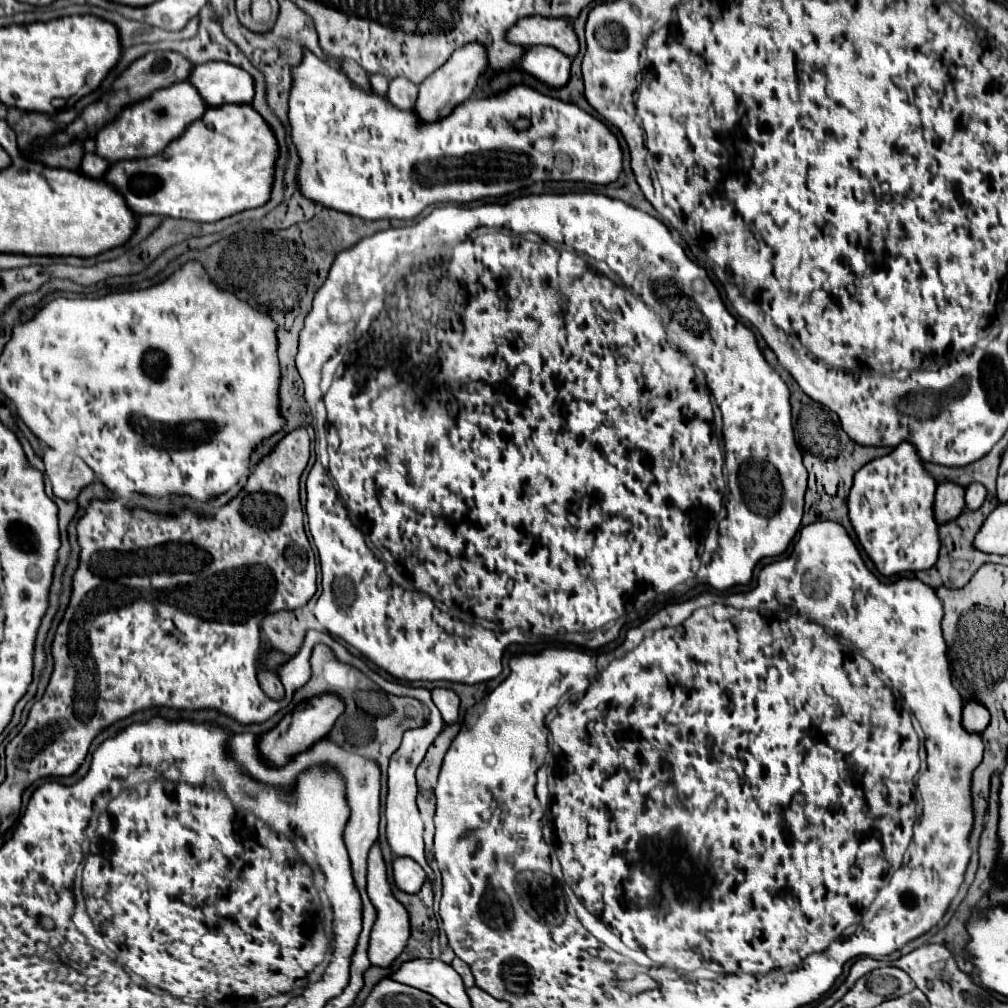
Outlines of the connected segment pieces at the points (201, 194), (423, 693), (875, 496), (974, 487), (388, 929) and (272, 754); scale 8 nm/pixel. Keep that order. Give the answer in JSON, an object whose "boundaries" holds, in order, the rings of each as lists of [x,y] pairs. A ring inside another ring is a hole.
{"boundaries":[[[[225,104],[219,108],[207,108],[205,114],[189,124],[187,130],[161,154],[141,160],[119,160],[107,168],[101,180],[123,196],[125,204],[135,216],[153,214],[175,220],[219,222],[243,210],[263,206],[269,200],[275,158],[277,142],[265,120],[249,104]]],[[[373,670],[367,672],[367,676],[375,684],[379,684],[385,692],[395,694],[395,696],[415,698],[429,708],[429,724],[423,724],[421,728],[415,728],[415,730],[407,730],[403,734],[403,742],[401,742],[399,750],[395,752],[395,756],[391,756],[391,762],[389,762],[389,782],[387,782],[389,784],[389,792],[387,792],[387,808],[385,808],[385,816],[387,816],[387,840],[389,840],[391,850],[397,856],[409,856],[409,858],[413,858],[417,862],[423,862],[423,820],[421,820],[417,804],[415,804],[415,796],[417,796],[415,770],[417,770],[419,762],[423,760],[427,748],[433,744],[433,740],[443,730],[445,722],[443,722],[439,710],[435,708],[435,704],[431,702],[431,692],[427,688],[411,688],[411,686],[405,686],[405,684],[387,682],[379,674],[375,674]]],[[[901,442],[891,454],[871,460],[857,474],[849,494],[849,518],[857,532],[857,538],[869,558],[875,562],[877,570],[883,576],[893,576],[907,570],[927,570],[937,562],[939,556],[939,524],[935,522],[933,506],[935,506],[935,490],[937,482],[925,470],[923,460],[919,458],[915,446],[911,442]]],[[[969,484],[965,490],[967,508],[981,508],[981,504],[985,502],[985,496],[987,496],[987,490],[983,484]]],[[[375,842],[371,852],[369,852],[367,892],[369,892],[371,902],[375,904],[375,910],[377,910],[377,922],[373,926],[371,940],[369,940],[369,962],[373,966],[379,966],[379,968],[389,968],[393,964],[393,960],[405,950],[407,940],[411,936],[411,926],[409,926],[409,916],[407,916],[403,904],[399,904],[399,900],[393,896],[393,890],[391,890],[391,884],[387,878],[387,866],[385,866],[379,842]]],[[[325,692],[325,694],[319,694],[311,700],[305,700],[305,702],[297,704],[289,714],[283,716],[283,720],[273,730],[269,730],[267,734],[261,736],[259,750],[261,750],[263,758],[273,766],[287,764],[289,758],[293,758],[295,754],[303,752],[303,750],[307,750],[309,746],[313,746],[317,740],[325,738],[331,732],[331,728],[335,726],[335,720],[345,710],[343,704],[345,704],[343,698],[333,694],[333,692]]]]}

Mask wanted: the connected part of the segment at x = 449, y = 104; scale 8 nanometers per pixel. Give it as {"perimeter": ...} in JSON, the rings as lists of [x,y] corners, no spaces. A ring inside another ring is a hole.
{"perimeter":[[[473,42],[473,44],[461,46],[451,56],[451,60],[447,60],[447,64],[437,68],[435,74],[431,74],[431,78],[419,84],[419,98],[415,102],[415,112],[427,122],[437,120],[439,116],[441,118],[447,116],[455,106],[465,102],[473,94],[473,90],[479,84],[479,78],[487,72],[487,68],[489,68],[489,60],[487,60],[487,48],[483,44]]]}

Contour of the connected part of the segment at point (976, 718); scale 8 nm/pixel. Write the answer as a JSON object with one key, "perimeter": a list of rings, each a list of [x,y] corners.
{"perimeter":[[[969,700],[963,708],[963,728],[969,732],[983,732],[991,720],[989,710],[977,700]]]}

